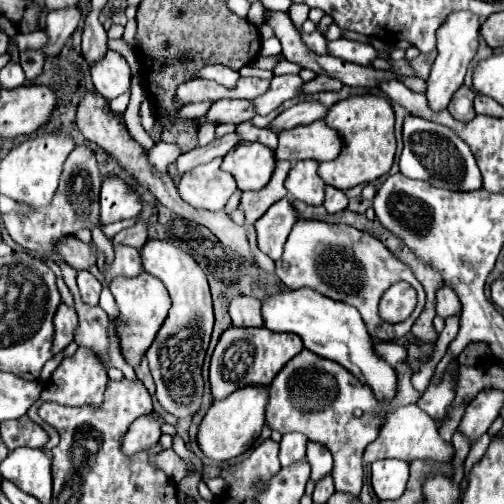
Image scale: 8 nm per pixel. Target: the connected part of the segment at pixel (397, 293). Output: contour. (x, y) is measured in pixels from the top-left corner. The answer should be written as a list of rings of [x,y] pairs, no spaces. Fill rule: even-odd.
[[[396,283],[392,285],[382,301],[380,301],[380,315],[384,321],[396,323],[404,321],[408,313],[412,313],[416,307],[416,291],[408,283]]]

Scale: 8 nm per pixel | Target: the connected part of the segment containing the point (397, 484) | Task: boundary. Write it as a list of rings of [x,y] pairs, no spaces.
[[[386,459],[372,463],[372,487],[378,499],[398,499],[402,497],[408,481],[408,463],[398,459]]]

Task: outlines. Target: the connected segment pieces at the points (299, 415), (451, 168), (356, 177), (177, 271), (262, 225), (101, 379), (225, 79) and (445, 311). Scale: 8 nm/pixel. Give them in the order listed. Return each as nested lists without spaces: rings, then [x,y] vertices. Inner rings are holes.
[[[302,349],[300,355],[290,359],[268,387],[270,401],[266,407],[266,421],[270,429],[280,433],[298,431],[310,441],[318,441],[332,451],[334,457],[334,485],[336,491],[358,495],[362,489],[362,453],[366,445],[378,437],[380,409],[370,393],[348,369],[342,365],[318,357],[316,353]],[[354,409],[362,409],[362,417],[354,415]]]
[[[406,115],[404,127],[402,127],[402,139],[404,139],[404,151],[400,155],[400,173],[412,179],[424,179],[432,185],[458,189],[458,191],[470,191],[482,187],[482,177],[478,171],[478,165],[474,161],[474,155],[464,141],[452,133],[448,127]]]
[[[358,95],[348,97],[336,105],[332,105],[324,117],[324,121],[338,131],[342,139],[342,151],[336,159],[324,161],[318,167],[318,175],[326,185],[336,189],[350,189],[360,183],[370,183],[382,175],[386,175],[392,167],[396,153],[394,139],[394,113],[390,103],[378,95]]]
[[[160,239],[146,241],[144,247],[140,249],[140,259],[144,271],[164,281],[172,299],[168,317],[146,353],[156,383],[156,399],[162,405],[162,409],[168,411],[170,415],[192,417],[202,405],[204,381],[200,371],[202,371],[204,355],[214,325],[212,299],[210,299],[206,273],[190,253],[184,253],[176,249],[176,245],[168,245],[168,241],[160,241]]]
[[[288,199],[276,201],[272,209],[268,209],[256,223],[256,241],[258,249],[266,253],[270,259],[278,261],[282,257],[284,241],[292,229],[292,225],[298,221],[294,207],[290,205]]]
[[[78,349],[72,357],[64,359],[62,365],[52,373],[50,381],[46,383],[40,399],[36,401],[38,405],[32,405],[30,411],[28,411],[28,417],[36,423],[40,423],[48,435],[50,435],[50,443],[46,445],[46,453],[52,451],[52,447],[56,445],[56,433],[54,433],[54,427],[48,425],[48,423],[42,423],[40,417],[38,417],[38,407],[40,403],[46,403],[46,401],[54,401],[54,403],[64,403],[64,405],[86,405],[86,403],[92,403],[92,405],[100,405],[104,401],[104,391],[106,391],[106,383],[108,383],[108,365],[96,357],[96,353],[92,353],[92,349]]]
[[[207,65],[203,67],[192,79],[209,79],[214,80],[224,87],[236,87],[236,81],[240,79],[240,73],[238,71],[232,71],[228,67],[222,67],[222,65]]]
[[[442,283],[442,287],[436,291],[436,313],[440,313],[440,317],[450,317],[460,313],[460,299],[456,297],[456,293],[452,293],[452,289],[448,289],[448,285]]]

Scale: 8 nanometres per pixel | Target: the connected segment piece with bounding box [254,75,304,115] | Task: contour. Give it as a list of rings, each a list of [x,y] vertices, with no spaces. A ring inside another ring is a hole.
[[[280,75],[280,77],[274,77],[270,89],[262,97],[254,99],[256,113],[258,115],[268,115],[276,107],[280,107],[284,101],[294,99],[294,97],[302,97],[304,95],[304,93],[300,93],[302,85],[304,85],[304,81],[298,75]]]

